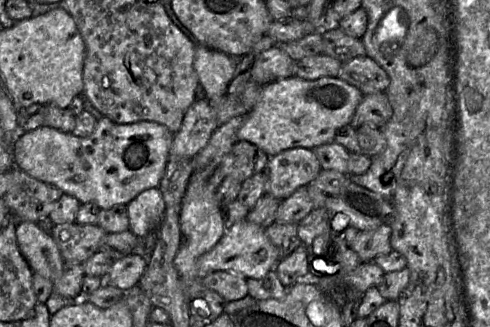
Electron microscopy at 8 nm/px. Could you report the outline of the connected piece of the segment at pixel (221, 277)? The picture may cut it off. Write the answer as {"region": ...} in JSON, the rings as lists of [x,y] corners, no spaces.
{"region":[[[211,272],[201,279],[201,284],[204,288],[217,292],[227,302],[239,300],[248,295],[247,279],[233,272]]]}

